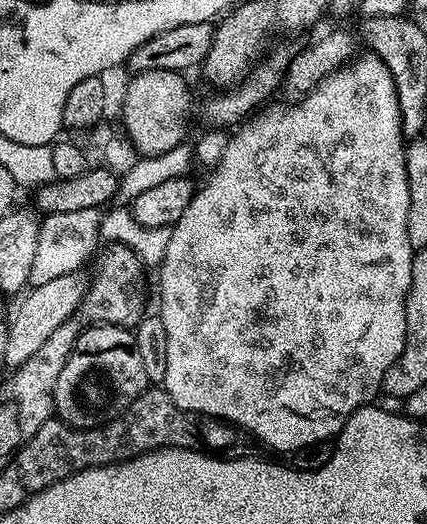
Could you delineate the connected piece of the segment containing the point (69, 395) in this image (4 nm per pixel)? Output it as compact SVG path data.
M93 323L85 328L78 332L71 355L67 363L63 363L63 371L59 371L59 383L55 385L53 392L56 416L68 423L72 429L96 429L99 425L117 420L129 412L131 403L135 403L139 395L143 395L151 385L147 379L147 371L143 371L143 359L139 355L137 339L132 328L104 323Z

